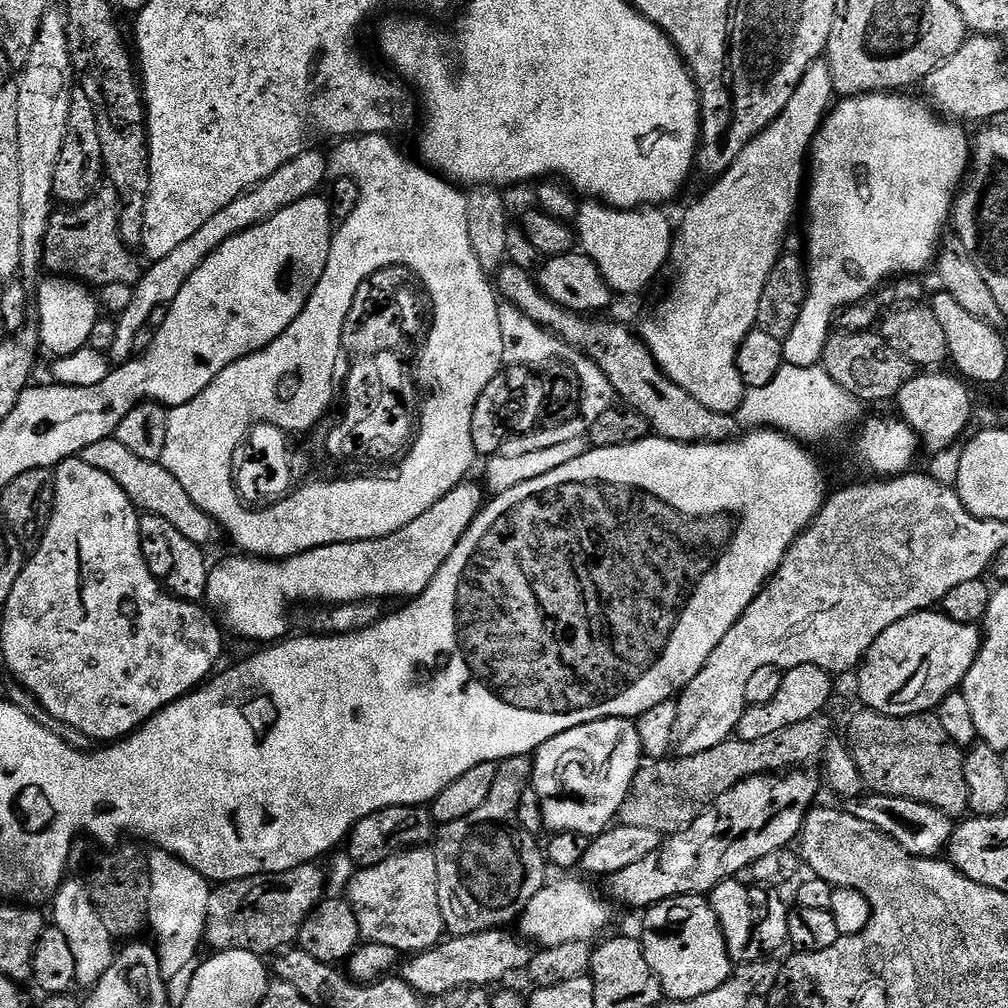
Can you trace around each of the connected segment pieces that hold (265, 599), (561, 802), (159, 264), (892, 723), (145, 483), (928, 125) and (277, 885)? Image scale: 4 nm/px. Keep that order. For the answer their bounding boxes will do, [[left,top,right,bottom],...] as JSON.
[[207,483,485,642],[531,716,642,837],[110,150,328,366],[846,710,969,818],[82,438,222,549],[783,91,970,368],[204,862,326,958]]

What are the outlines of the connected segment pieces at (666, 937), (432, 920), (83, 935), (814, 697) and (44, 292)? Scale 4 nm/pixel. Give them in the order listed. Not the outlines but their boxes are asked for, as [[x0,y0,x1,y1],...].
[[643,895,734,1000],[346,847,445,954],[50,879,118,985],[735,664,834,742],[38,275,102,357]]

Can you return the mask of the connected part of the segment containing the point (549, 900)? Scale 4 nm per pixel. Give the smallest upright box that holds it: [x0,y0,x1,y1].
[518,878,612,948]

